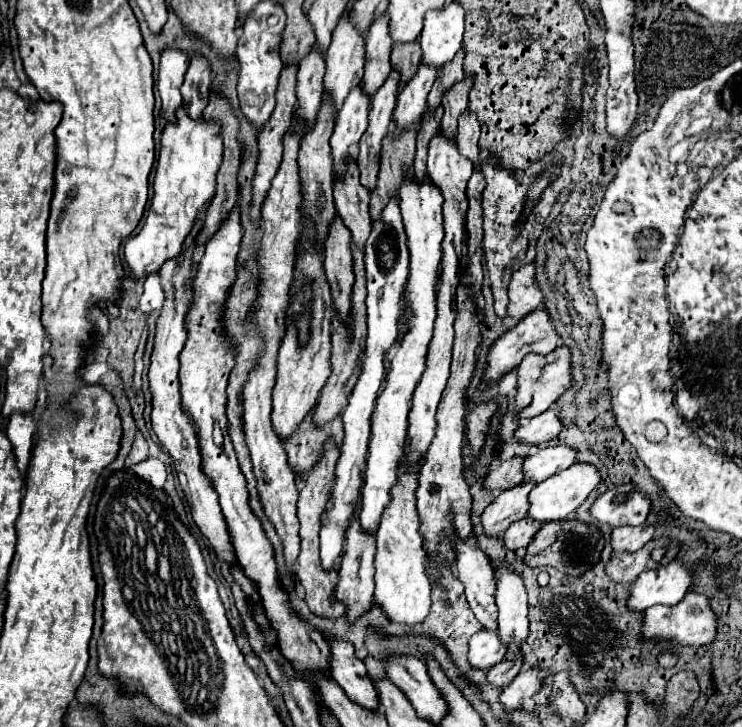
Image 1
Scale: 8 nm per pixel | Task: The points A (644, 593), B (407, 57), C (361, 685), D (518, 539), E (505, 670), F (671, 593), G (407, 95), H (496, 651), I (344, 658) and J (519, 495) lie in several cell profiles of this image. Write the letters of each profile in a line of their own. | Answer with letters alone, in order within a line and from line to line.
A F
B
C I
D
E
G
H
J

